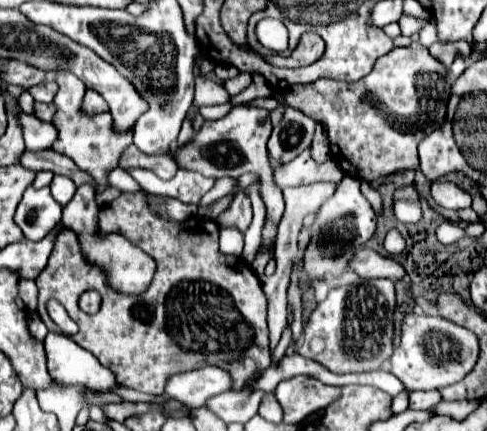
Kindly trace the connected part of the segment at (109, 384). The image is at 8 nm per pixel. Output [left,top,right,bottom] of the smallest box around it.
[44,334,120,392]

